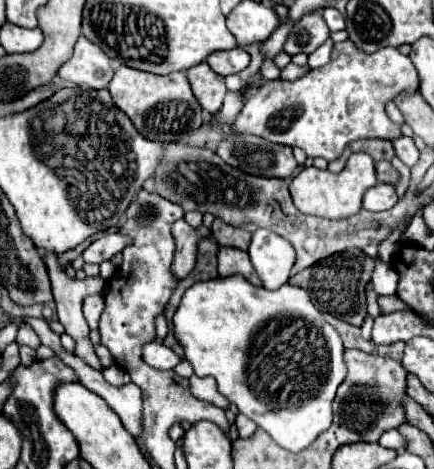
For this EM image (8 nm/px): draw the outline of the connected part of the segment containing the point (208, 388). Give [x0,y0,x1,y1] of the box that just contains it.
[190,377,230,409]

